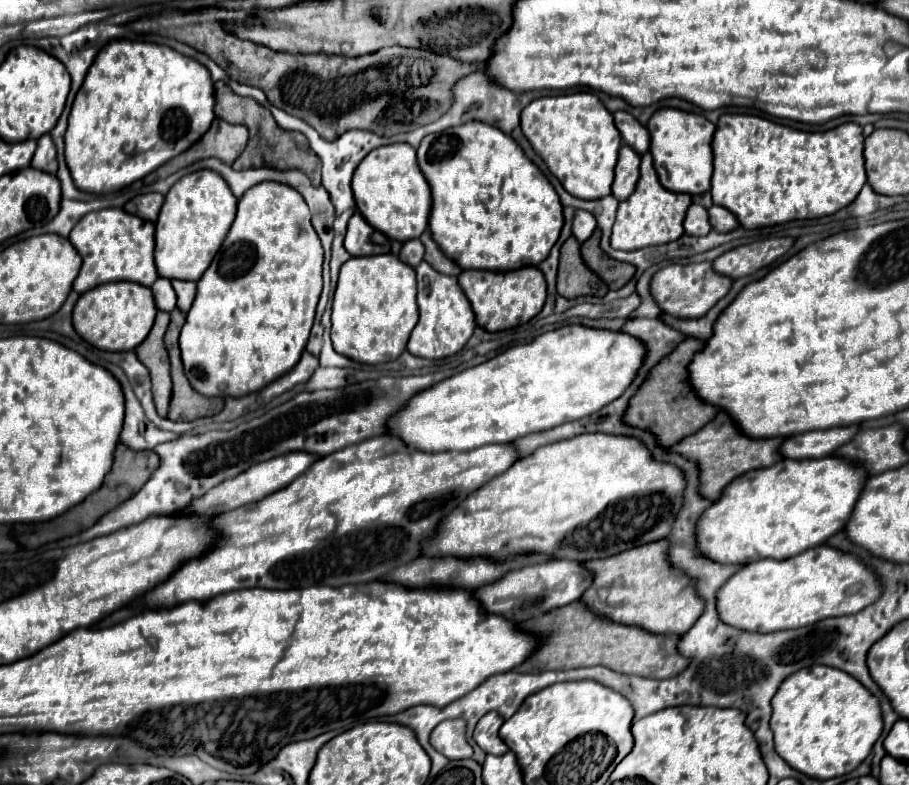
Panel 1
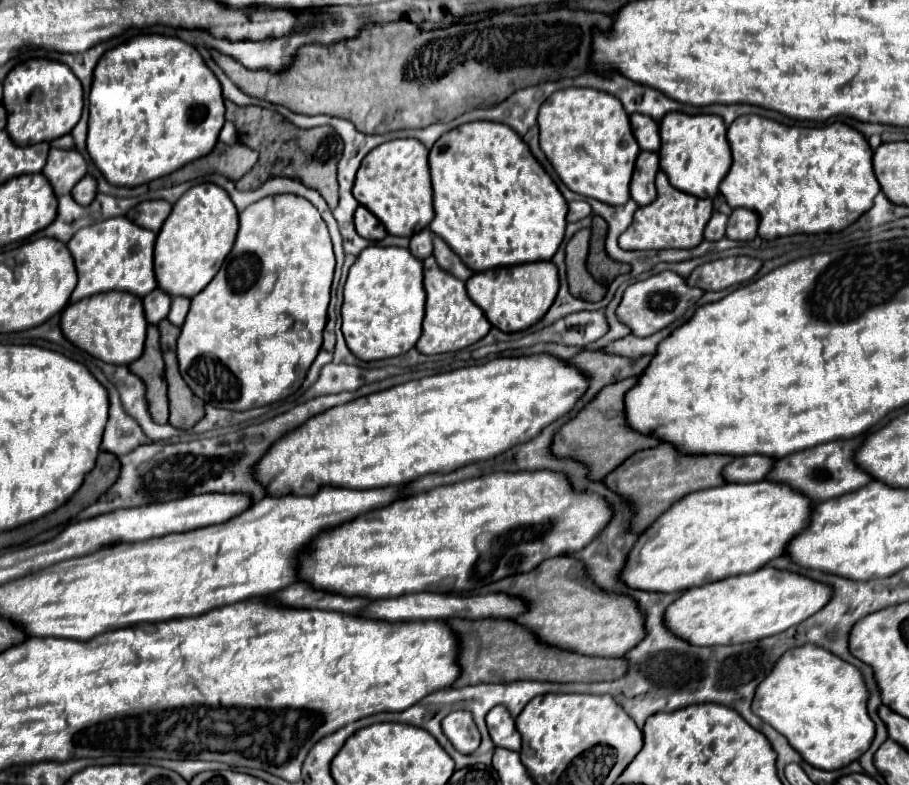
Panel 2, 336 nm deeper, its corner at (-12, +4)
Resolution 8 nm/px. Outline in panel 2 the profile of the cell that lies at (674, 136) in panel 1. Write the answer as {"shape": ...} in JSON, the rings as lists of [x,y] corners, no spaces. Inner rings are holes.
{"shape":[[[670,112],[660,122],[660,138],[660,168],[668,174],[670,184],[692,196],[714,198],[732,164],[724,120],[714,114],[690,116],[684,112]]]}

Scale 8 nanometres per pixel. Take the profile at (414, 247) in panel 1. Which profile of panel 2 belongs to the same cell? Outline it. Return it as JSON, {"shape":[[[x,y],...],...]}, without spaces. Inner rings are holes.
{"shape":[[[424,228],[422,232],[418,232],[410,238],[410,252],[418,260],[426,260],[428,256],[432,256],[432,232],[430,232],[430,228]]]}

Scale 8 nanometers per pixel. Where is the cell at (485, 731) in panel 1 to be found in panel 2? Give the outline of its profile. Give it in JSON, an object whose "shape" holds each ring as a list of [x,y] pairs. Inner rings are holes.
{"shape":[[[494,706],[486,716],[486,724],[488,724],[490,738],[496,746],[506,750],[516,750],[516,752],[520,750],[522,736],[514,726],[514,718],[504,706]]]}

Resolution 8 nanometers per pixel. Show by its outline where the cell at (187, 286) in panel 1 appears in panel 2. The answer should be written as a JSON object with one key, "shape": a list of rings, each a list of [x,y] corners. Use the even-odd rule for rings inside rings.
{"shape":[[[172,298],[168,320],[172,324],[176,324],[176,326],[182,326],[184,324],[184,318],[188,314],[188,308],[190,308],[190,300],[188,298]]]}

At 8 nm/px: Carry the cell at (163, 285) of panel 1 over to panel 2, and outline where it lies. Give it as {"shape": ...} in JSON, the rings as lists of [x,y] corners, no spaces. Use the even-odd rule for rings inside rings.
{"shape":[[[156,288],[154,292],[150,292],[148,296],[142,298],[144,302],[144,314],[148,324],[158,324],[160,320],[164,320],[170,312],[170,296],[166,296],[166,292],[162,292],[160,288]]]}

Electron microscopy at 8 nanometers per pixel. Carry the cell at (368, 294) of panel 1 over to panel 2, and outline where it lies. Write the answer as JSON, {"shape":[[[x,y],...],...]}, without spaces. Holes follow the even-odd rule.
{"shape":[[[368,246],[360,252],[344,284],[342,334],[350,352],[364,360],[384,360],[414,348],[424,320],[426,292],[422,284],[422,262],[406,248]]]}

